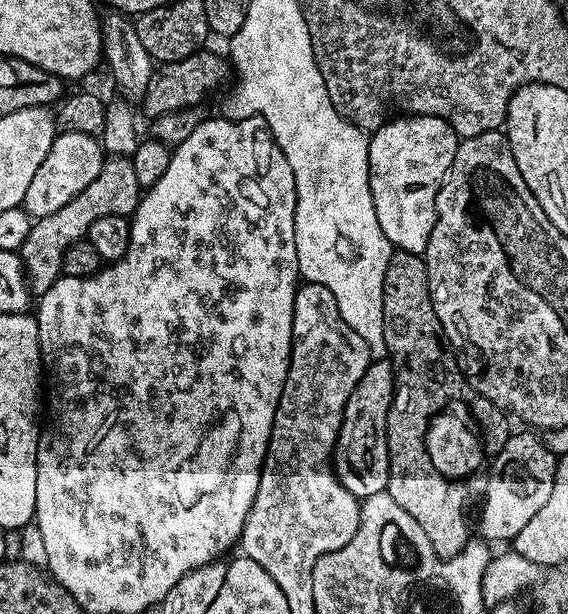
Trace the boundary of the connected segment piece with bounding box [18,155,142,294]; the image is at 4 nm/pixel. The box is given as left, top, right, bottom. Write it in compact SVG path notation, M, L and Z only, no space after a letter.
M109 155L102 170L98 170L98 178L94 178L94 182L90 182L90 186L86 186L82 194L70 198L70 202L66 202L62 210L36 220L30 234L26 234L26 242L22 242L18 255L21 264L24 265L29 289L36 294L50 290L50 286L54 286L54 282L62 275L66 250L74 246L74 242L85 239L90 226L98 222L98 218L131 217L140 204L141 195L138 174L134 174L131 159L126 156Z

